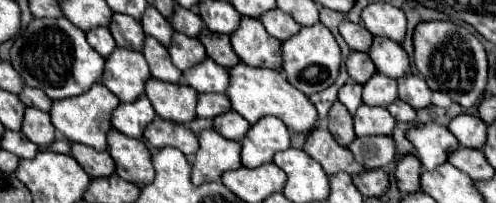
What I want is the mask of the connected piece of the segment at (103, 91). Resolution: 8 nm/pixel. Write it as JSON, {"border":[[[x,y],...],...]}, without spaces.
{"border":[[[97,83],[83,95],[67,97],[67,99],[53,99],[49,115],[51,115],[53,127],[61,131],[69,141],[89,145],[97,151],[105,151],[107,149],[107,131],[111,129],[111,111],[117,105],[119,105],[119,99],[115,99],[115,95],[105,85]]]}

